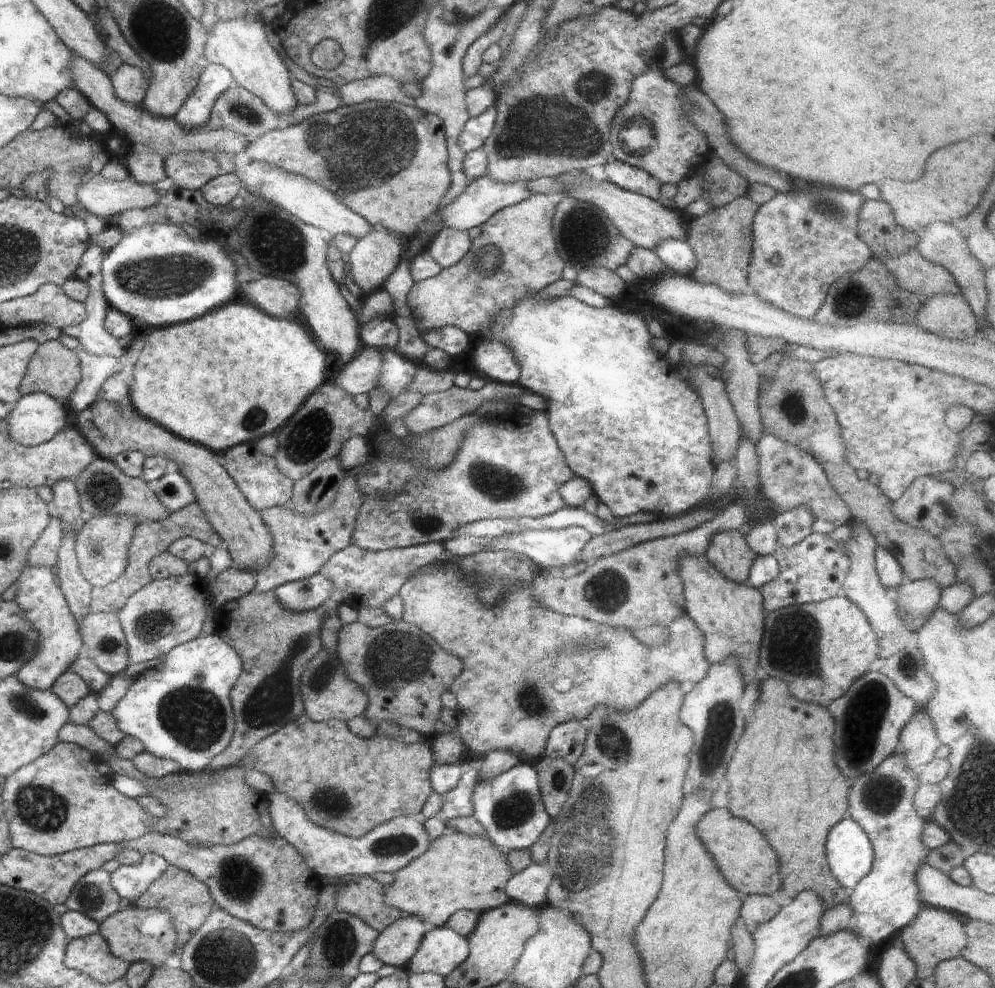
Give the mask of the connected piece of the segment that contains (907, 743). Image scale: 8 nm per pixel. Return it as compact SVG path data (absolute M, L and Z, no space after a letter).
M917 710L902 727L899 745L894 753L903 754L907 767L917 772L935 758L940 745L933 720L924 711Z

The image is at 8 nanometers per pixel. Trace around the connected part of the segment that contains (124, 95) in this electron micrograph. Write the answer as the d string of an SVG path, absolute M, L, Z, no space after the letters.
M122 63L112 72L111 81L115 93L126 102L140 104L145 97L149 80L143 70L128 63Z

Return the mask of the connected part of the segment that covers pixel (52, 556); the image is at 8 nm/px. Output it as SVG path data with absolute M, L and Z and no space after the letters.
M50 520L50 528L46 527L44 534L37 540L36 546L29 551L28 567L50 567L57 563L57 552L60 550L63 528L60 520Z

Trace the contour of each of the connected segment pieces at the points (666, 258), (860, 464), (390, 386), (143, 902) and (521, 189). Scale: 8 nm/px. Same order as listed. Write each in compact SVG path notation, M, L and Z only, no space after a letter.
M666 241L652 251L672 274L690 276L698 264L693 248L686 241Z
M848 354L848 356L832 356L832 358L826 358L826 360L813 363L813 367L820 379L820 384L823 388L826 400L828 400L830 406L834 409L836 416L838 416L838 422L841 428L841 438L843 439L846 449L846 460L857 472L866 471L868 474L878 475L878 486L890 500L895 501L897 498L900 498L900 496L904 494L904 491L918 477L938 475L942 472L956 469L955 456L957 455L958 450L961 450L961 447L959 446L961 438L959 437L958 432L952 431L952 429L944 423L944 412L946 412L946 409L949 406L954 404L954 375L949 375L936 369L929 369L912 363L898 362L898 360L864 358L864 356L852 356L852 354Z
M395 349L383 351L379 386L391 391L393 395L406 391L405 388L409 386L417 367L410 359L397 353Z
M170 865L164 874L155 880L135 901L134 906L141 909L158 909L168 911L177 934L177 948L174 954L180 954L183 944L190 940L190 937L200 926L210 911L214 908L212 896L208 892L208 887L203 882L196 880L194 875L188 874L177 866Z
M487 174L471 180L456 200L450 201L445 207L440 207L442 219L446 227L467 231L484 224L493 214L504 207L509 207L530 198L531 192L527 187L528 181L514 181L513 183L497 183Z

